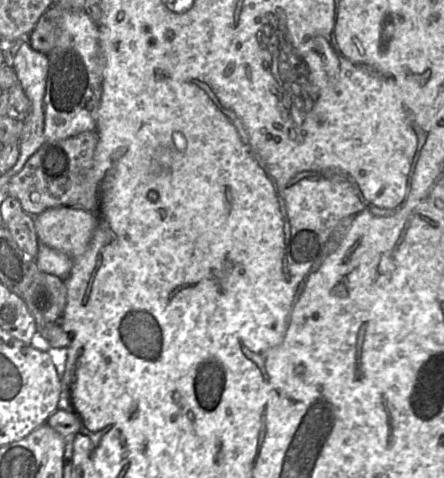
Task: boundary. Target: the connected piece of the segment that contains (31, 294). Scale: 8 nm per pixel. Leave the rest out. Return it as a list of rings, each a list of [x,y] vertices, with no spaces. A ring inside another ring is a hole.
[[[41,272],[20,297],[36,322],[37,334],[48,341],[50,329],[62,318],[66,306],[67,289],[64,281]]]

